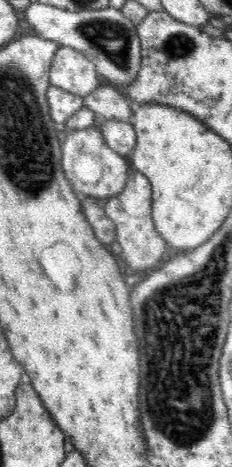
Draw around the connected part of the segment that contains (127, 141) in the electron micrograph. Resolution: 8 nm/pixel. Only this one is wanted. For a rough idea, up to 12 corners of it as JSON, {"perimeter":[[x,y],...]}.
{"perimeter":[[109,119],[97,125],[113,151],[132,155],[137,136],[130,122]]}

